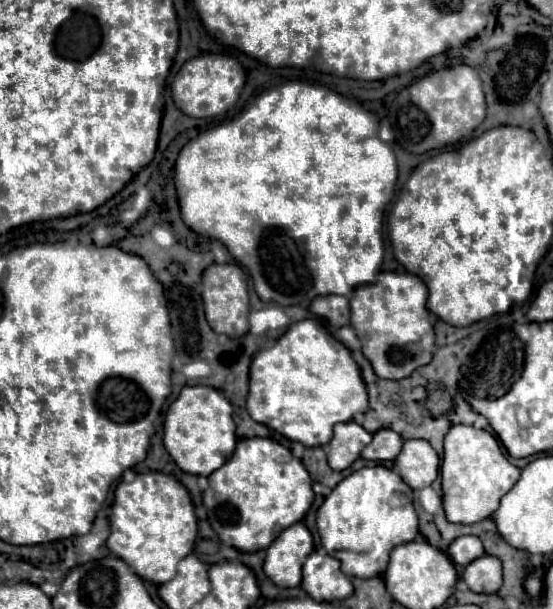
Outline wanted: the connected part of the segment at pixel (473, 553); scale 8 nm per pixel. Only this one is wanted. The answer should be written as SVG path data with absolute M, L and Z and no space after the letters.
M459 536L457 540L451 542L451 546L447 548L447 554L451 556L451 560L459 566L467 566L467 562L473 562L475 558L483 556L483 544L479 542L479 538L475 536Z

